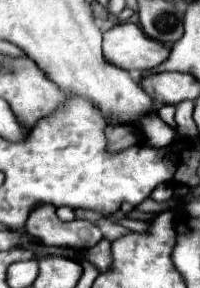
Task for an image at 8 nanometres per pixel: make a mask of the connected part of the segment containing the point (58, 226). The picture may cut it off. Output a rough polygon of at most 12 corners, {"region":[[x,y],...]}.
{"region":[[36,205],[26,229],[52,247],[94,247],[92,223],[62,223],[54,205]]}

